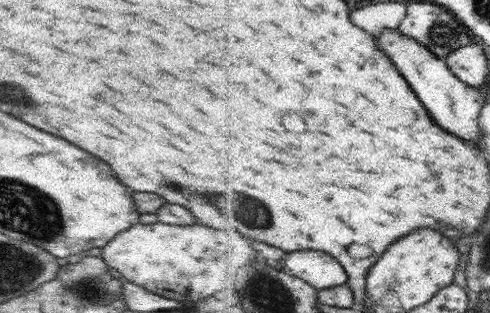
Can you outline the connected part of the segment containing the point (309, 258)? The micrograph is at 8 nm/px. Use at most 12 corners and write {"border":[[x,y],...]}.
{"border":[[329,252],[287,253],[285,268],[319,290],[349,282]]}

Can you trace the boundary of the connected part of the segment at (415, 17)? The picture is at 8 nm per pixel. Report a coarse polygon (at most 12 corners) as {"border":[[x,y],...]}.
{"border":[[414,1],[400,28],[446,58],[472,33],[444,5]]}

